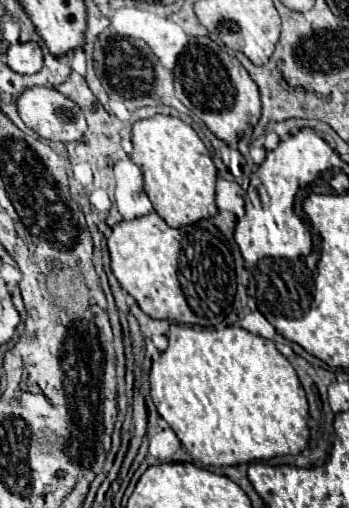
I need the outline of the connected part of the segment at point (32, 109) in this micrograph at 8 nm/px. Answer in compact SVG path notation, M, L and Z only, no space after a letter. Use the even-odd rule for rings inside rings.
M54 87L24 89L24 93L16 99L16 107L18 107L18 115L26 123L26 127L36 131L44 139L68 143L68 141L78 141L86 131L86 119L84 119L82 109Z

